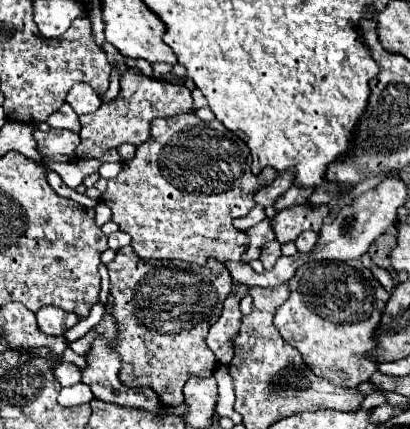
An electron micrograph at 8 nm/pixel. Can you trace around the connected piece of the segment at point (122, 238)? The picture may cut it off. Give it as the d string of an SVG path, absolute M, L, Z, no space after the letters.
M117 230L117 232L113 232L113 234L109 236L109 248L111 248L111 250L119 250L119 248L127 246L129 242L131 242L131 236L129 236L127 232L121 232L121 230Z

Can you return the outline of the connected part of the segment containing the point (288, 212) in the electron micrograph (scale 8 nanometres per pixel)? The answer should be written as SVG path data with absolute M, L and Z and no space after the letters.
M301 204L297 208L285 208L275 214L273 218L273 230L281 244L295 240L303 230L315 230L319 232L323 218L329 214L329 206L321 204L321 208L309 208L307 204Z

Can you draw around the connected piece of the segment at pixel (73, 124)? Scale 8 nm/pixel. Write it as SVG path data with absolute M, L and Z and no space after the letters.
M63 104L53 116L49 116L47 124L51 128L65 128L65 130L71 130L75 134L81 132L81 124L79 124L79 116L73 112L73 108L69 104Z

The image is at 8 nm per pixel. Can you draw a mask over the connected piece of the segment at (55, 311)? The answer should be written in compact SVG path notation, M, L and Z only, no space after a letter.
M45 306L35 316L37 316L39 330L49 336L61 336L65 330L69 330L71 326L75 326L79 322L77 316L73 316L71 312L65 312L57 306Z

